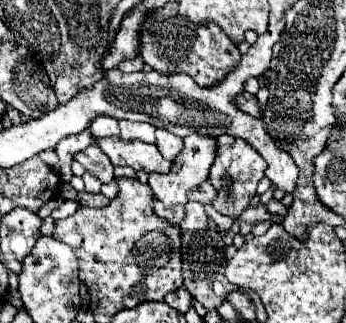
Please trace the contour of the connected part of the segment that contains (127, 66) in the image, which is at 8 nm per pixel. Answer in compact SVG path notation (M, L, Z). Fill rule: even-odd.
M136 57L134 59L127 59L122 61L118 65L118 69L125 73L133 73L138 72L143 69L144 62L142 61L141 57Z

